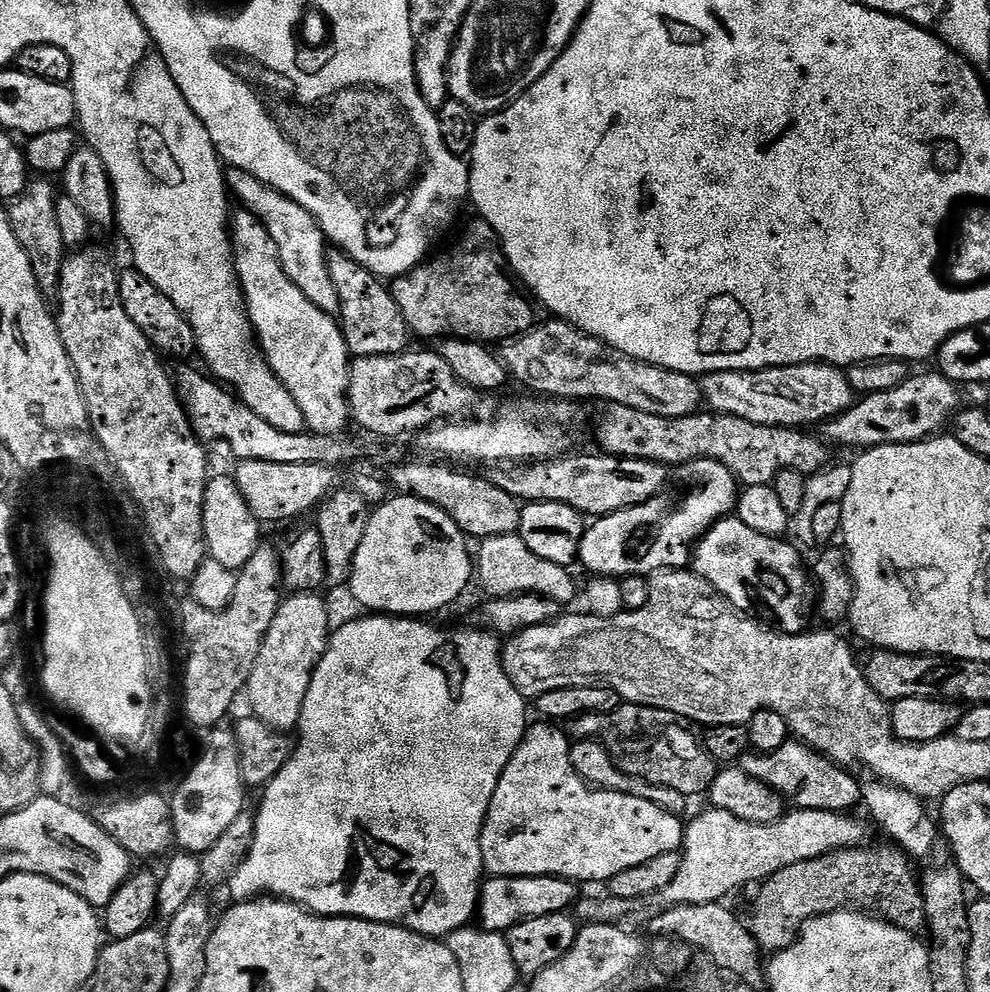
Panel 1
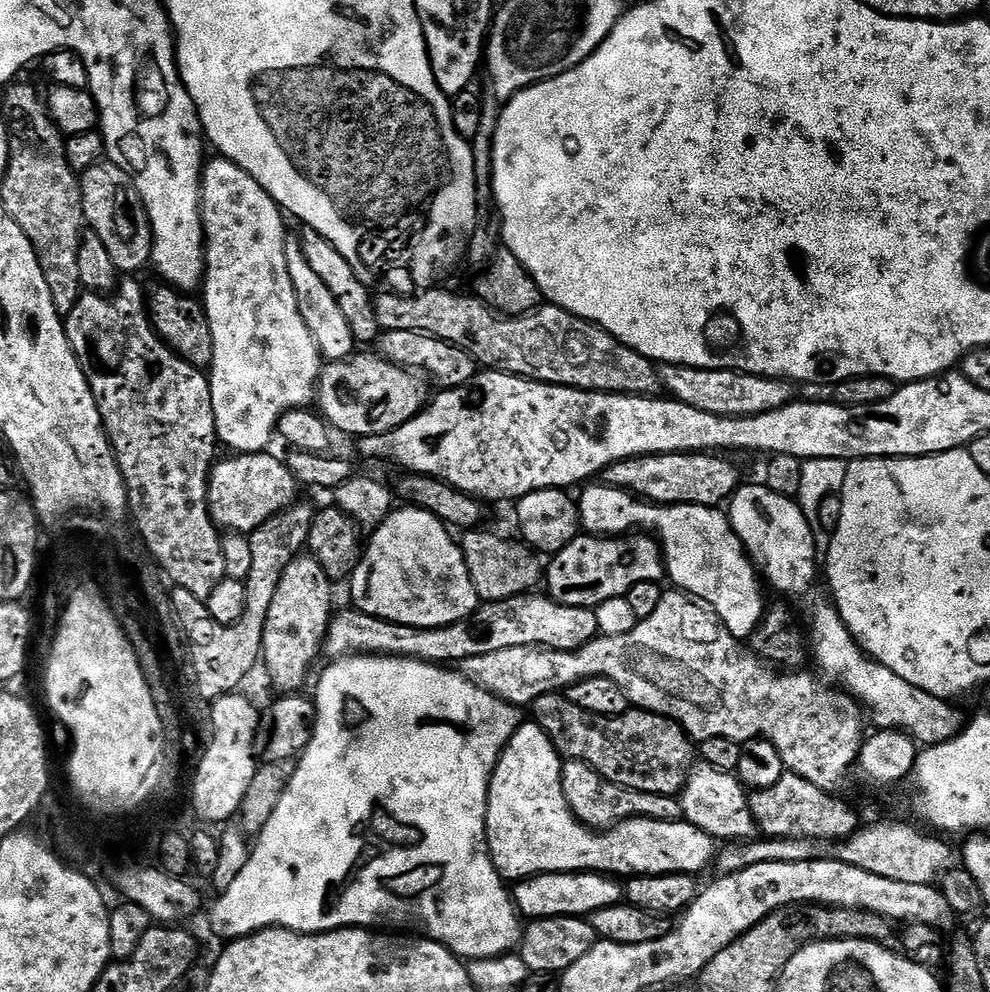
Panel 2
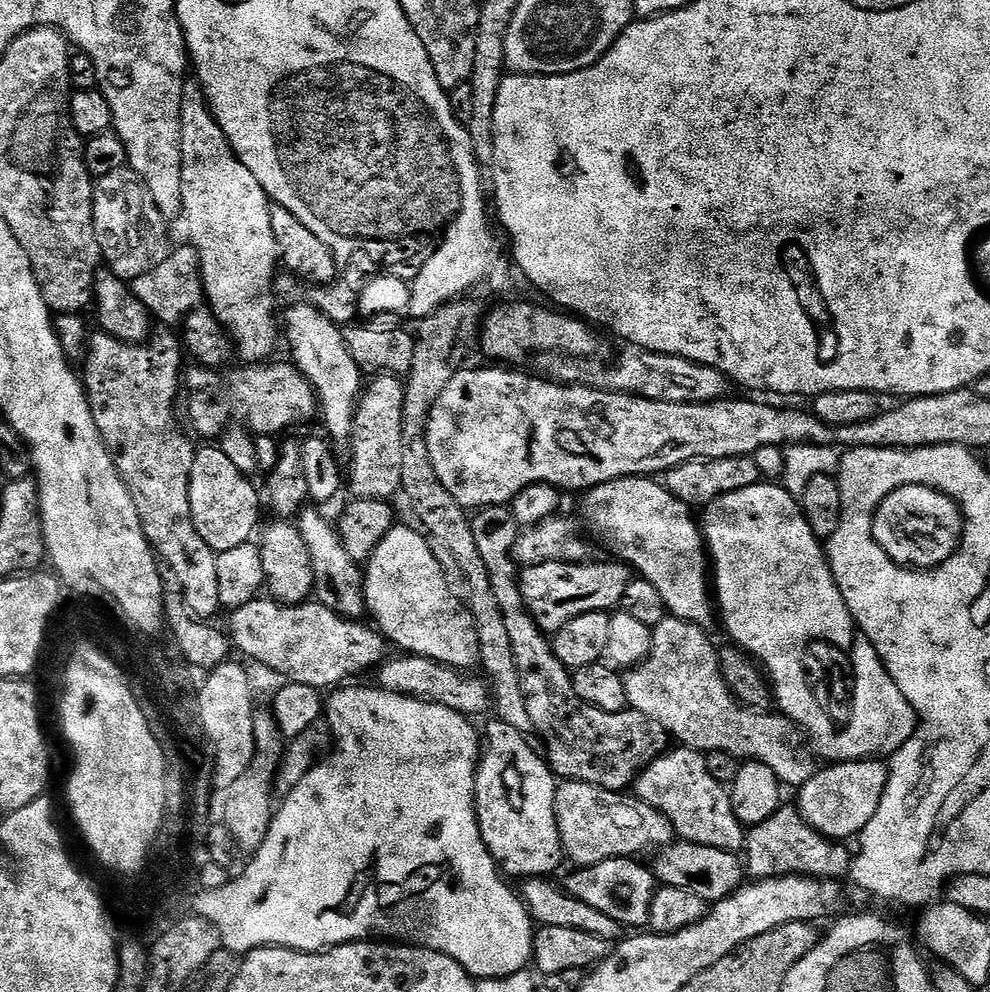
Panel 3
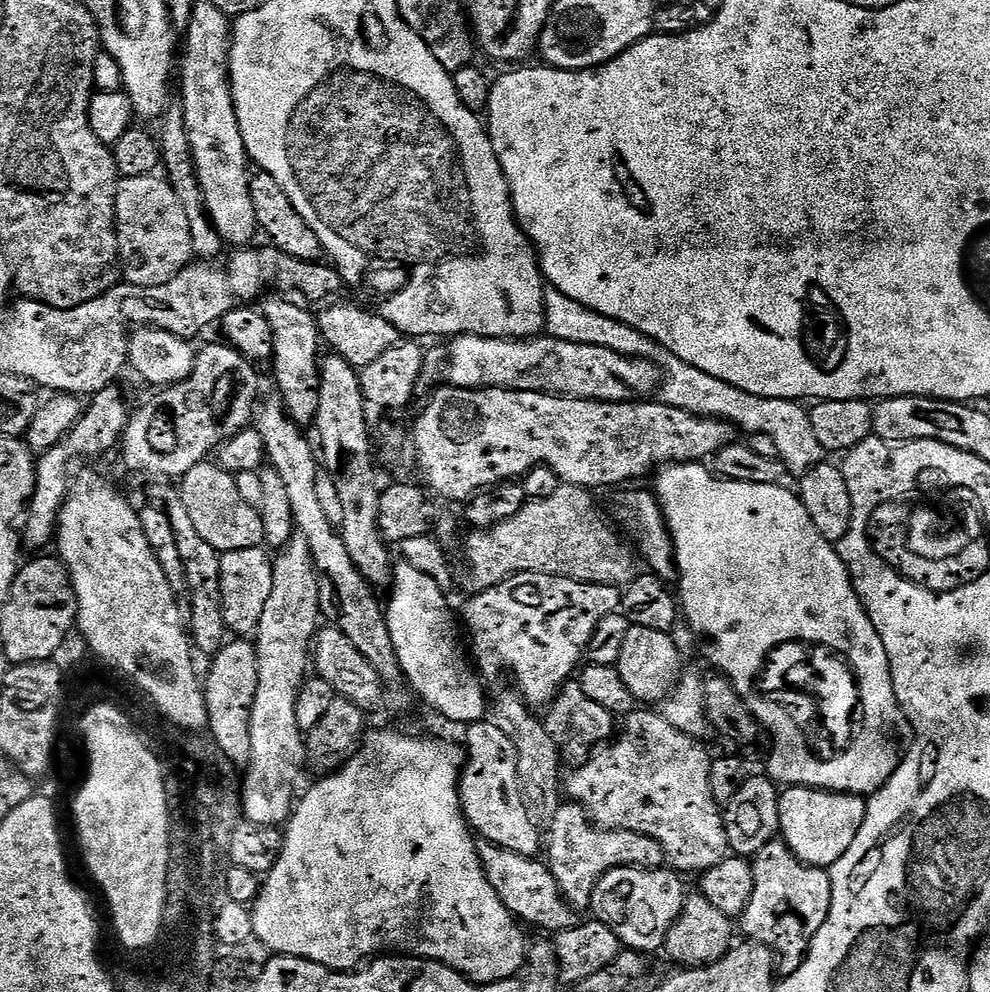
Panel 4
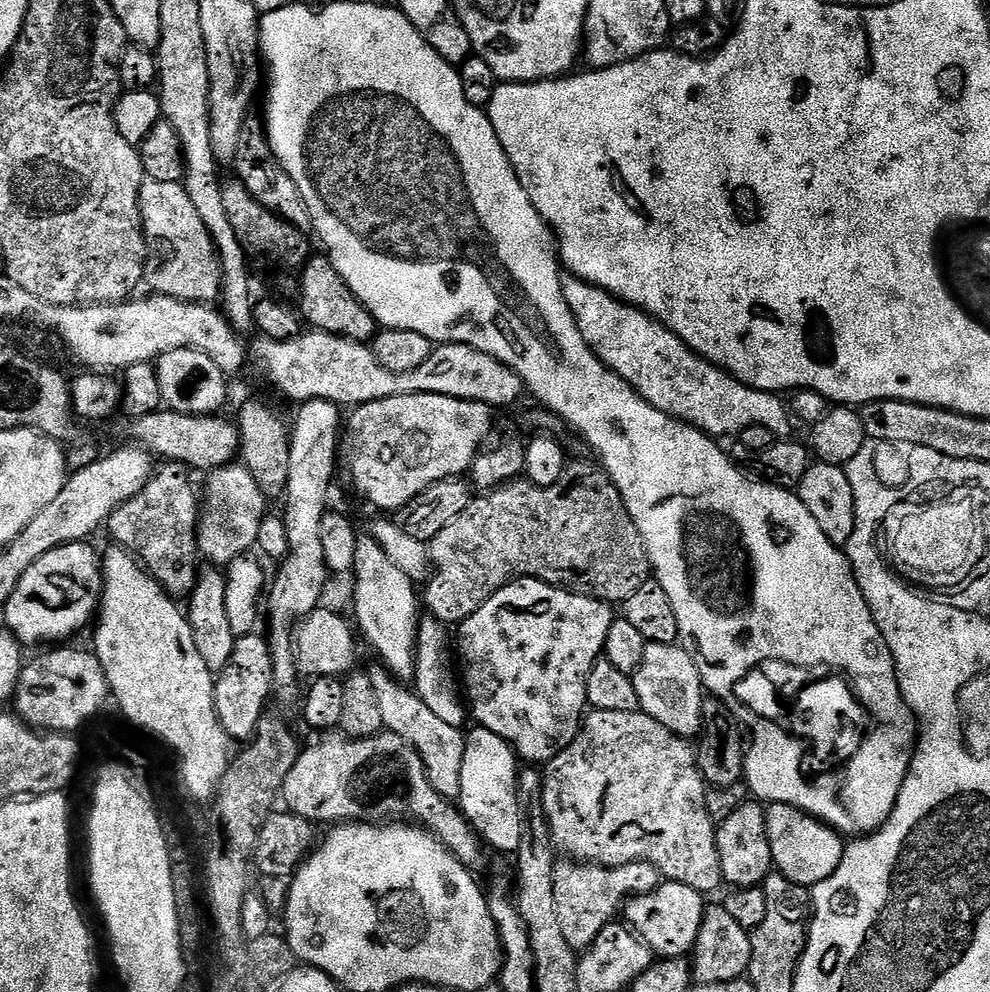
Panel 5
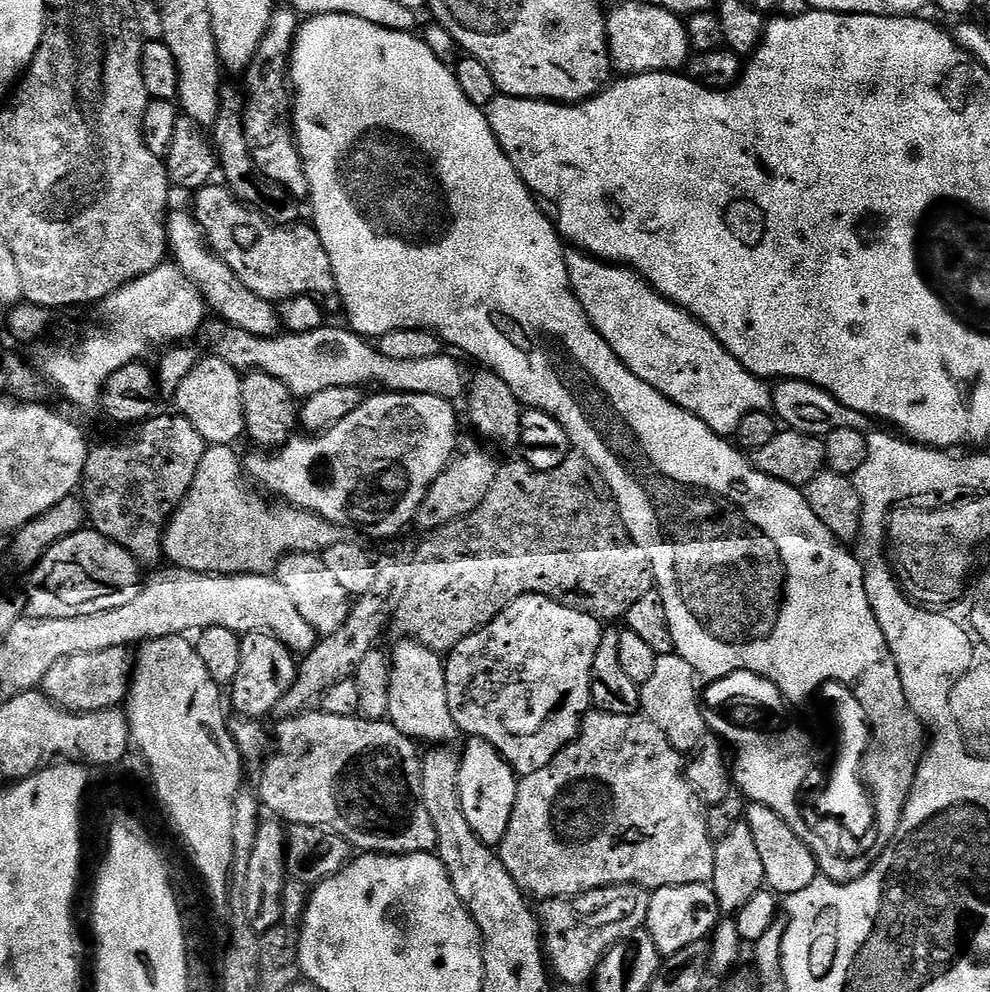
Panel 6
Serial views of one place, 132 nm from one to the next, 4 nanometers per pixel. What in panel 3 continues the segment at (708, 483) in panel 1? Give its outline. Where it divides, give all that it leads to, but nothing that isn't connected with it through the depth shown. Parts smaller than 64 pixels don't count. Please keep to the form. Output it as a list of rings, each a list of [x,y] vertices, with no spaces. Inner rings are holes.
[[[546,562],[525,567],[520,576],[520,589],[536,623],[545,633],[554,634],[587,612],[608,612],[619,605],[626,586],[634,579],[634,573],[623,562],[612,564],[563,564]]]

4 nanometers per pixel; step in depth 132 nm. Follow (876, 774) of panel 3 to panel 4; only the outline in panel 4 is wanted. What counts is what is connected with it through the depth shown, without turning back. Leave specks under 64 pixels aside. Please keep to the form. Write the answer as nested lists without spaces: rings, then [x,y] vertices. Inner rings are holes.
[[[788,786],[780,792],[780,830],[779,835],[782,837],[784,843],[790,846],[790,850],[795,856],[804,864],[809,864],[815,868],[822,868],[825,870],[831,869],[832,865],[838,862],[838,858],[842,858],[842,854],[846,854],[846,850],[850,850],[850,846],[854,843],[854,838],[858,838],[858,830],[862,830],[862,822],[868,813],[868,800],[863,796],[852,796],[849,792],[824,792],[820,788],[797,788],[795,786]]]

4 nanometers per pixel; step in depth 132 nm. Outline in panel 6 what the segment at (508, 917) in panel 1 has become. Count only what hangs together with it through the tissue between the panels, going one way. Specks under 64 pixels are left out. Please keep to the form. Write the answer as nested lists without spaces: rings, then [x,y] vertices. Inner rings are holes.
[[[709,885],[666,886],[652,892],[646,930],[650,938],[654,938],[654,946],[658,946],[661,957],[667,958],[678,954],[678,950],[686,950],[686,946],[694,942],[708,940],[721,919],[720,903]]]

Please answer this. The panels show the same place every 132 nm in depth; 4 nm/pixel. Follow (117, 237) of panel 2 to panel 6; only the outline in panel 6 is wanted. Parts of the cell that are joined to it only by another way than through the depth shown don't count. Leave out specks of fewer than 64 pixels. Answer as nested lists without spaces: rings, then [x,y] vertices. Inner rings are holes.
[[[169,211],[166,217],[166,229],[171,263],[175,264],[176,269],[199,290],[207,307],[211,311],[213,308],[220,315],[217,317],[221,321],[259,336],[274,336],[281,331],[277,305],[271,300],[258,298],[254,290],[242,286],[238,274],[234,274],[234,270],[230,270],[230,266],[226,266],[226,262],[222,262],[222,258],[218,258],[209,248],[204,238],[204,231],[201,230],[191,211]]]

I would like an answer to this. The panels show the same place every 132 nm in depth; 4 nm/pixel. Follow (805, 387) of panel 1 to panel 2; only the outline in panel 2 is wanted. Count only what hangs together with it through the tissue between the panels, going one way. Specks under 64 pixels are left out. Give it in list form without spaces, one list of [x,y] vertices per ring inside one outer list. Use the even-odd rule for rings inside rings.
[[[666,364],[659,369],[663,391],[671,399],[681,400],[686,406],[706,410],[719,416],[757,416],[793,403],[793,385],[787,380],[771,380],[769,376],[751,376],[745,372],[727,372],[721,368],[686,368],[679,364]]]

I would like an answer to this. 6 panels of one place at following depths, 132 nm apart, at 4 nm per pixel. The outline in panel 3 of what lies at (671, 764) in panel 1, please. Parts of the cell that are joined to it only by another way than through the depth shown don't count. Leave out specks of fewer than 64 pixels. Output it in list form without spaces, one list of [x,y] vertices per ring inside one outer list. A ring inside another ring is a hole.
[[[495,504],[489,508],[481,508],[471,517],[471,522],[478,554],[482,554],[482,562],[486,562],[486,570],[490,574],[490,586],[494,590],[494,598],[498,598],[498,610],[502,610],[502,619],[506,621],[506,630],[510,630],[510,646],[514,646],[514,658],[518,666],[518,678],[522,682],[522,694],[526,698],[526,710],[530,713],[535,735],[538,734],[544,739],[545,749],[543,748],[543,751],[546,753],[548,767],[561,781],[590,782],[594,786],[602,786],[611,792],[628,792],[635,785],[639,776],[659,756],[669,751],[668,731],[664,729],[662,722],[654,722],[654,718],[641,712],[598,710],[598,706],[590,706],[586,702],[582,702],[582,698],[578,698],[578,694],[574,694],[572,672],[554,654],[549,637],[544,629],[536,623],[520,589],[522,572],[516,563],[515,554],[516,543],[522,529],[514,518],[511,507]]]

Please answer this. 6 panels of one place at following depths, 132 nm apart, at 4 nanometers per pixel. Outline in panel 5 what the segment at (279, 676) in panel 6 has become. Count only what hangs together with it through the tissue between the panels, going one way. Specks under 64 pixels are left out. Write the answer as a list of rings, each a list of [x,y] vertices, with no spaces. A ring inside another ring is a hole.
[[[258,635],[239,637],[234,646],[234,654],[230,654],[230,662],[215,677],[216,713],[226,734],[234,742],[247,742],[256,735],[260,717],[269,707],[268,695],[274,692],[272,650],[269,641]]]

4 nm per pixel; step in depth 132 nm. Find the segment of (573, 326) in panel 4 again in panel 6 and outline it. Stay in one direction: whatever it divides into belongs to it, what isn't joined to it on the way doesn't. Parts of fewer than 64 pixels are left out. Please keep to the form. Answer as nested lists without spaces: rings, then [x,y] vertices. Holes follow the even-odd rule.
[[[575,246],[565,251],[564,261],[572,292],[578,302],[582,302],[594,330],[606,338],[606,346],[610,346],[610,350],[614,350],[620,361],[635,376],[642,378],[642,382],[654,386],[658,394],[694,414],[694,418],[706,422],[706,426],[710,426],[716,435],[735,437],[744,416],[751,412],[768,412],[773,407],[773,389],[759,376],[746,370],[746,366],[742,366],[742,362],[738,362],[738,358],[734,358],[730,350],[726,350],[726,346],[722,346],[722,342],[718,342],[714,334],[710,334],[710,330],[699,324],[685,308],[679,308],[660,292],[654,291],[643,276],[627,266],[609,264],[597,256],[589,256]]]

